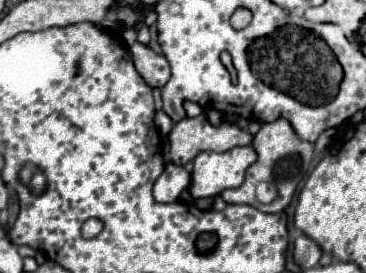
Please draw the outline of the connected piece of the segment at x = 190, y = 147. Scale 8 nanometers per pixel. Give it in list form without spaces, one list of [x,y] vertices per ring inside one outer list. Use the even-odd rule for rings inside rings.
[[[202,112],[196,118],[182,118],[180,122],[176,122],[168,136],[168,142],[172,162],[184,166],[204,150],[226,152],[234,146],[248,146],[252,142],[252,134],[240,130],[226,118],[222,118],[222,124],[212,126],[206,112]]]

